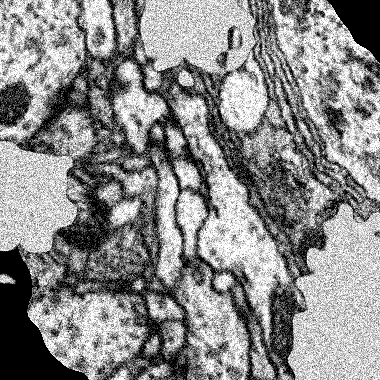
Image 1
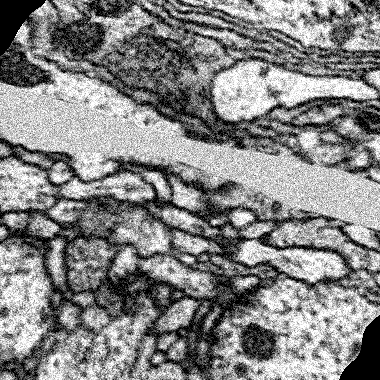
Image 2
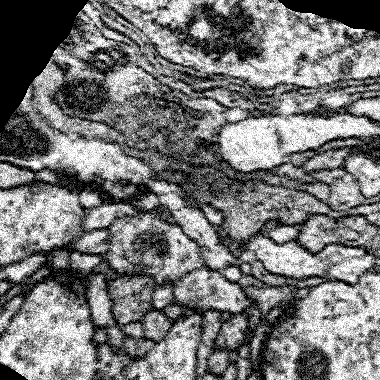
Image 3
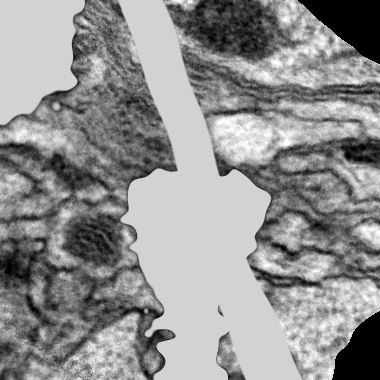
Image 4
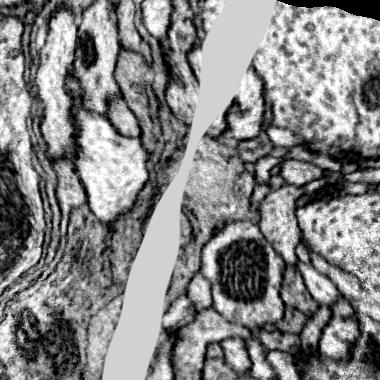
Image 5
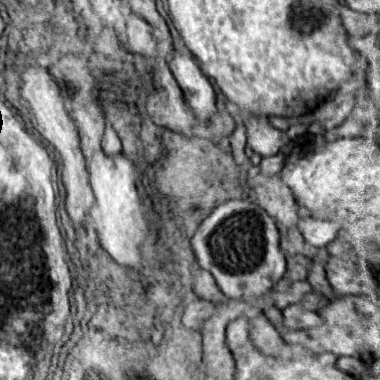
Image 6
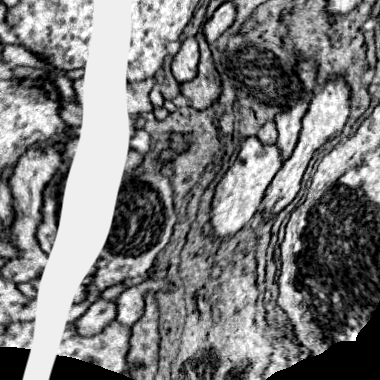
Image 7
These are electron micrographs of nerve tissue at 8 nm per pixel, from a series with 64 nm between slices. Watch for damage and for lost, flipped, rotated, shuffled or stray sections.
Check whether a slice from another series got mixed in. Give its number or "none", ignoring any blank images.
none

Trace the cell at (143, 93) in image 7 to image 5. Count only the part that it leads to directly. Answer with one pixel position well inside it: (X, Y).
(297, 173)

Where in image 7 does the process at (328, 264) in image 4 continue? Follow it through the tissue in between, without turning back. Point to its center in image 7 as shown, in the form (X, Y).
(183, 68)

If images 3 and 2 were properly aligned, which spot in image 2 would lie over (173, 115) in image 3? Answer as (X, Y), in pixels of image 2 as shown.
(162, 58)

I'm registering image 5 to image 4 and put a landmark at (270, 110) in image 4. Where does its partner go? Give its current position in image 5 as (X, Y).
(60, 141)

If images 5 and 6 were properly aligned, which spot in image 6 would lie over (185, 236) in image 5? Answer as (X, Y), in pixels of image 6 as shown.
(169, 237)

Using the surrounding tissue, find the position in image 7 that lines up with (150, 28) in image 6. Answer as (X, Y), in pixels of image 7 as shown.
(222, 8)

